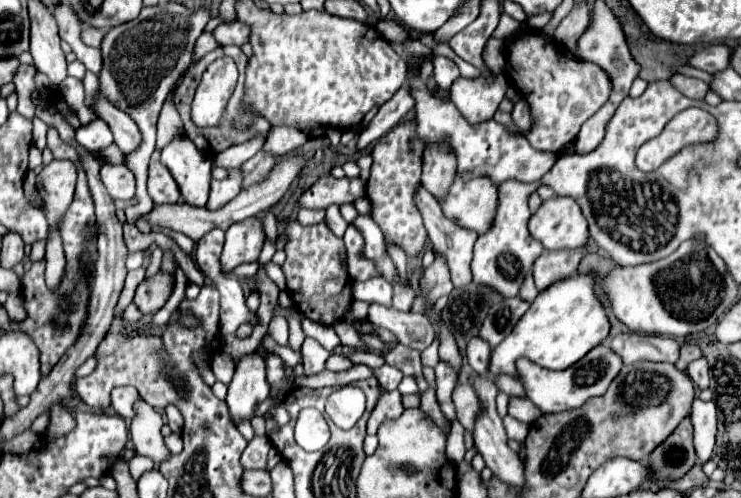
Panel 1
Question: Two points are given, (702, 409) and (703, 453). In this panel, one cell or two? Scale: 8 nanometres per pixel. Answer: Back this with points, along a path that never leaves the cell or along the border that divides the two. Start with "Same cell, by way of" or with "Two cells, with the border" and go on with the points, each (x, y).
Same cell, by way of (703, 431)

